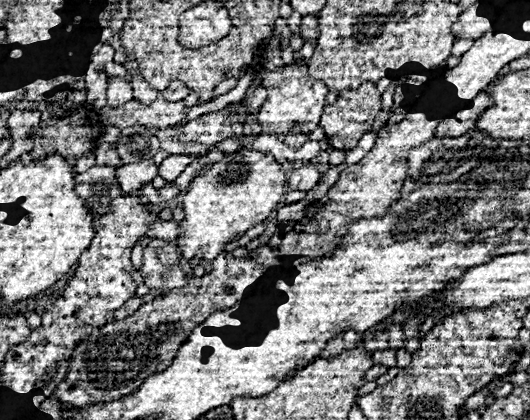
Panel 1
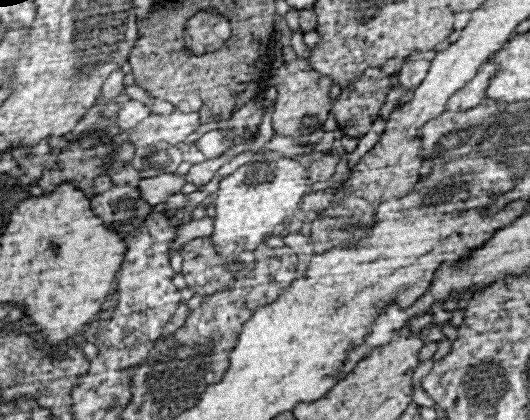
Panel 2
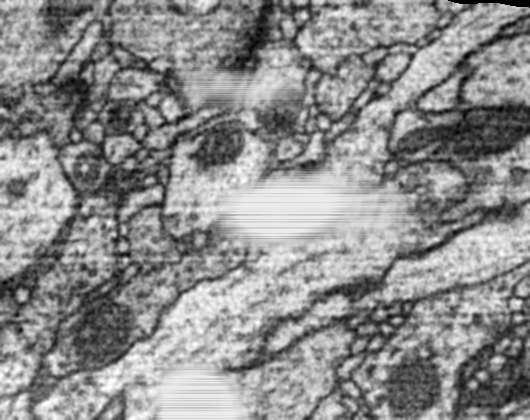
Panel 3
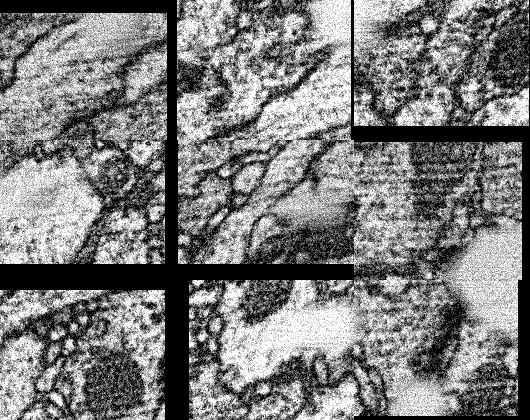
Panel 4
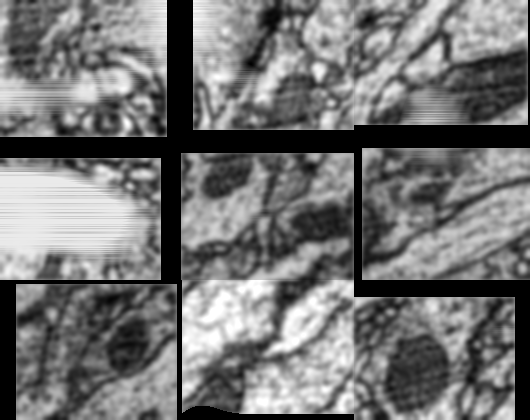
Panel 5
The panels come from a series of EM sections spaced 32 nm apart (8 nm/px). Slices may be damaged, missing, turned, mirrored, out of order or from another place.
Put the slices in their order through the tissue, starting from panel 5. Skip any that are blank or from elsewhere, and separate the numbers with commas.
5, 4, 3, 2, 1

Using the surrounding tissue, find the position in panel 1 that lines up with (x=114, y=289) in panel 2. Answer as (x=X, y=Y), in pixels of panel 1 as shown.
(x=72, y=270)

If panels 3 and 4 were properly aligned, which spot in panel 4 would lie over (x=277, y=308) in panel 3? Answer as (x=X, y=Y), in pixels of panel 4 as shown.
(x=138, y=46)

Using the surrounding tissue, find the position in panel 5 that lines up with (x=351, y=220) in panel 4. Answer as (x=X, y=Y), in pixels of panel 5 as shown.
(x=488, y=79)

